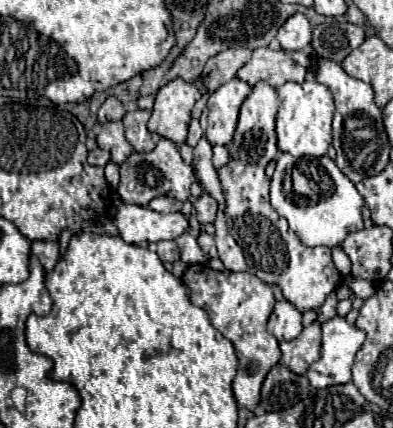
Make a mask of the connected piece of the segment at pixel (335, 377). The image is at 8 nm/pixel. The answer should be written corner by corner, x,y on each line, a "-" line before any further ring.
334,317
322,325
322,357
314,361
306,377
314,389
342,385
352,379
352,365
366,333
346,323
344,317

